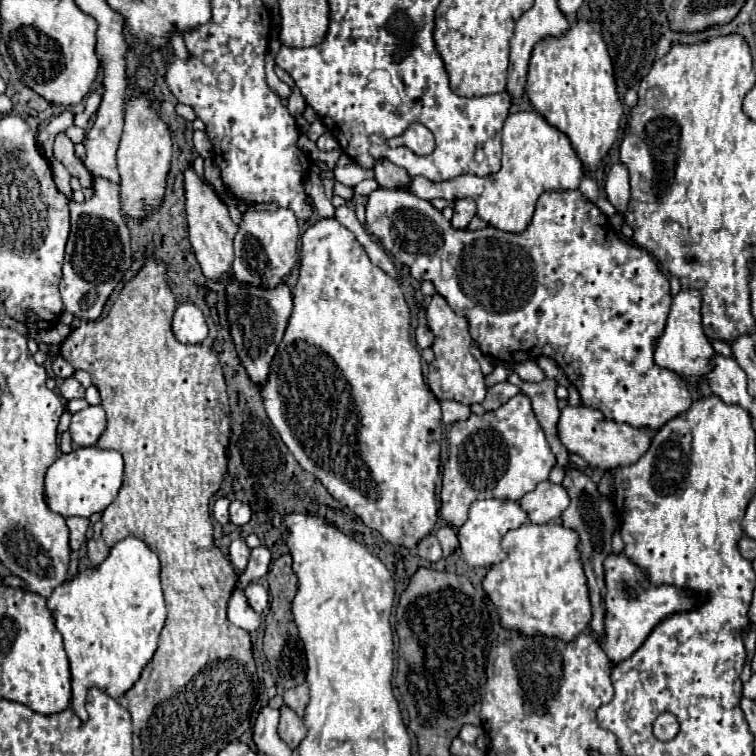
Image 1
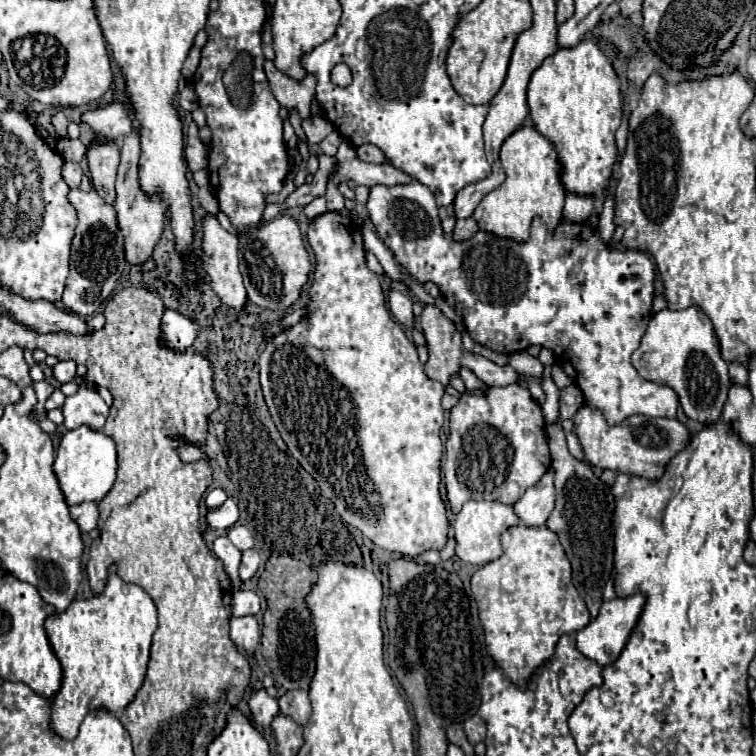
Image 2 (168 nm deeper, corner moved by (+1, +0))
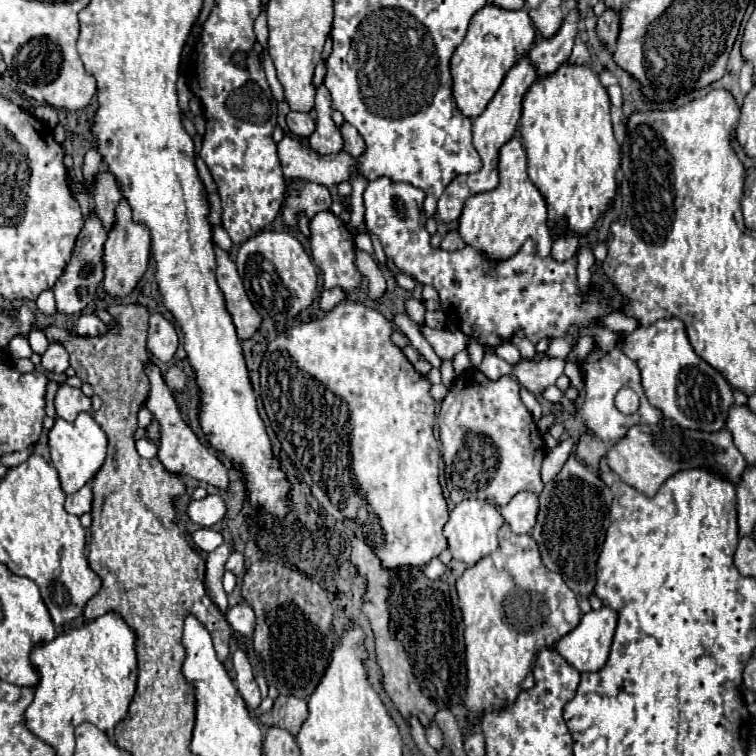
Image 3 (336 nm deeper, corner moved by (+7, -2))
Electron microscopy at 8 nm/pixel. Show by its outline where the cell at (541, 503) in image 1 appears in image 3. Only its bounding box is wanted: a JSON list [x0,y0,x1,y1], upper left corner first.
[500,492,538,534]

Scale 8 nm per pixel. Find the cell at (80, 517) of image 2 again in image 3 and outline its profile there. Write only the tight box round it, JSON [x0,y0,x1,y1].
[66,486,92,516]

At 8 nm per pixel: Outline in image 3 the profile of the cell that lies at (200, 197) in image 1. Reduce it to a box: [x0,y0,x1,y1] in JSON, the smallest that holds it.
[214,244,262,340]

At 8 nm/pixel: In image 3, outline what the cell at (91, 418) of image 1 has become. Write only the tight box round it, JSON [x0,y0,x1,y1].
[54,386,92,422]

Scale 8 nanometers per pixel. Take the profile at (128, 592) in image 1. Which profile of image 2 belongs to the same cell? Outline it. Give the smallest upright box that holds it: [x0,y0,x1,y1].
[46,566,156,740]

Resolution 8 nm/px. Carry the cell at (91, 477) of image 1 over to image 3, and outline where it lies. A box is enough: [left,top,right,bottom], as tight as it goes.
[48,412,108,494]

